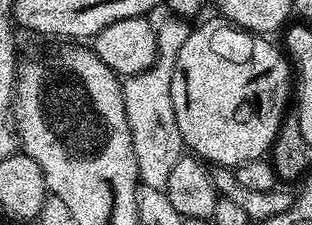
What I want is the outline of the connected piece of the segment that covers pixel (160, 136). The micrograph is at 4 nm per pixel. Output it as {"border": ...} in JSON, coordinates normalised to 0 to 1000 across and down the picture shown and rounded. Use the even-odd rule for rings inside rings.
{"border":[[[538,80],[526,111],[500,124],[500,271],[455,329],[429,329],[394,360],[397,467],[404,471],[404,542],[417,542],[417,613],[429,649],[429,702],[442,720],[449,813],[458,827],[519,836],[545,791],[545,756],[558,756],[558,720],[593,689],[590,618],[571,578],[571,524],[558,516],[558,436],[545,436],[545,364],[558,347],[558,276],[571,276],[571,222],[596,169],[615,147],[619,111],[590,80]]]}

